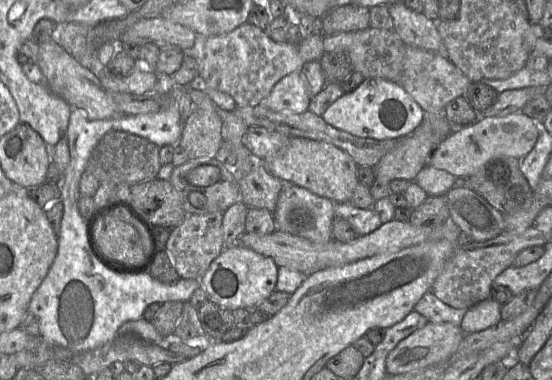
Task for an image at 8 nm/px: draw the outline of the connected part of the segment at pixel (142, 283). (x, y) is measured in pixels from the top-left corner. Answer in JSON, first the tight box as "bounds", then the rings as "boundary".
{"bounds":[29,93,200,350],"boundary":[[[169,93],[164,95],[166,102],[163,108],[158,112],[146,114],[121,115],[110,119],[91,119],[84,109],[72,108],[65,133],[69,145],[70,162],[64,170],[61,180],[56,182],[60,187],[61,200],[64,205],[61,229],[58,234],[58,252],[47,276],[34,293],[29,305],[29,312],[39,319],[40,335],[62,347],[72,350],[89,350],[104,345],[117,338],[118,329],[124,323],[142,318],[144,311],[150,304],[167,301],[189,301],[195,290],[200,287],[200,281],[194,279],[180,278],[176,283],[166,284],[158,281],[151,274],[117,274],[107,269],[90,248],[87,221],[78,208],[78,200],[81,196],[79,190],[81,176],[87,169],[94,146],[106,133],[113,130],[130,132],[148,139],[159,147],[177,144],[182,132],[181,116],[171,95]]]}

